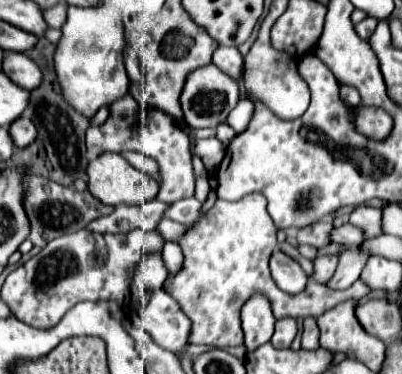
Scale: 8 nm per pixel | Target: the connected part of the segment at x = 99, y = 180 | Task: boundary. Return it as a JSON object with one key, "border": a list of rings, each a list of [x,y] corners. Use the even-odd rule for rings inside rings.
{"border":[[[105,153],[99,159],[91,161],[87,167],[87,183],[89,183],[89,191],[93,197],[97,197],[101,203],[105,205],[137,205],[137,203],[147,203],[151,199],[155,199],[159,185],[153,177],[149,177],[147,173],[139,171],[137,167],[133,167],[123,155],[119,153]]]}

